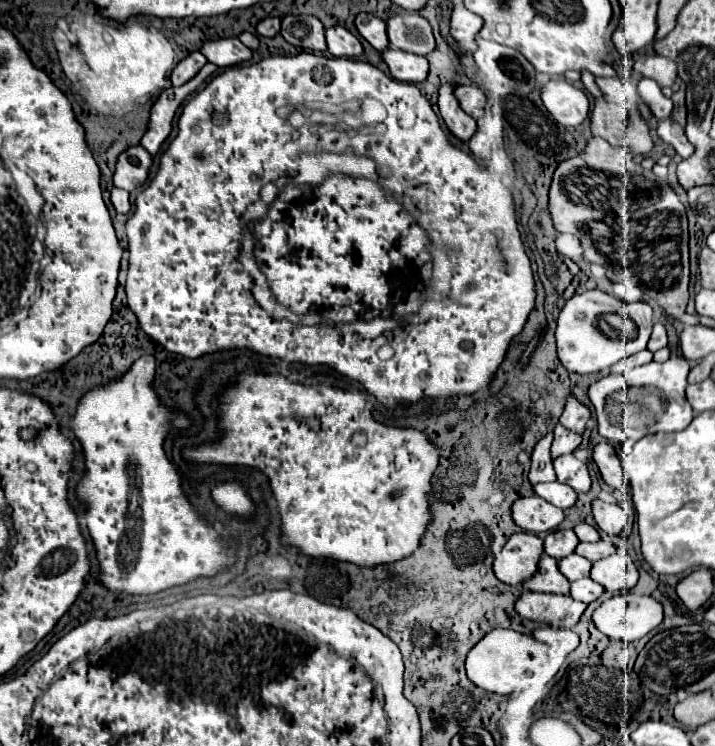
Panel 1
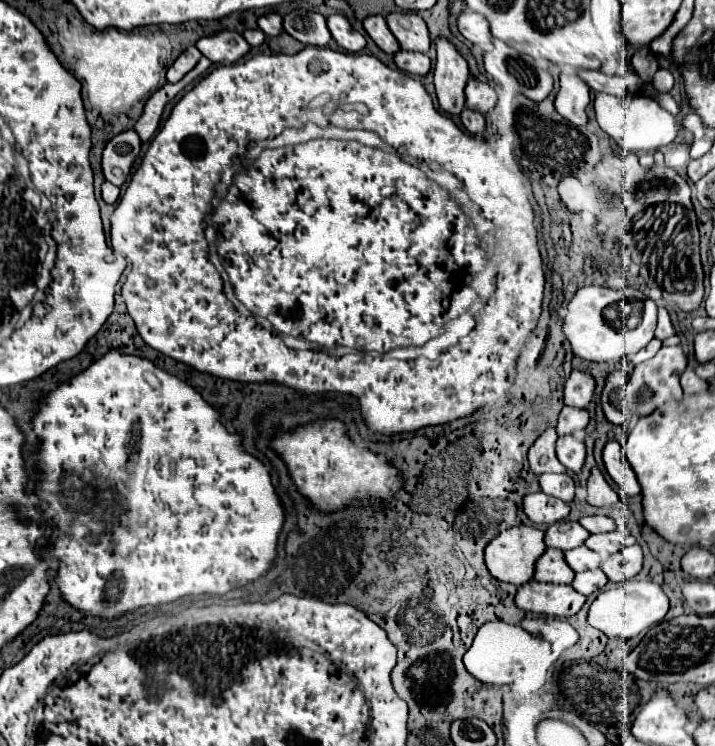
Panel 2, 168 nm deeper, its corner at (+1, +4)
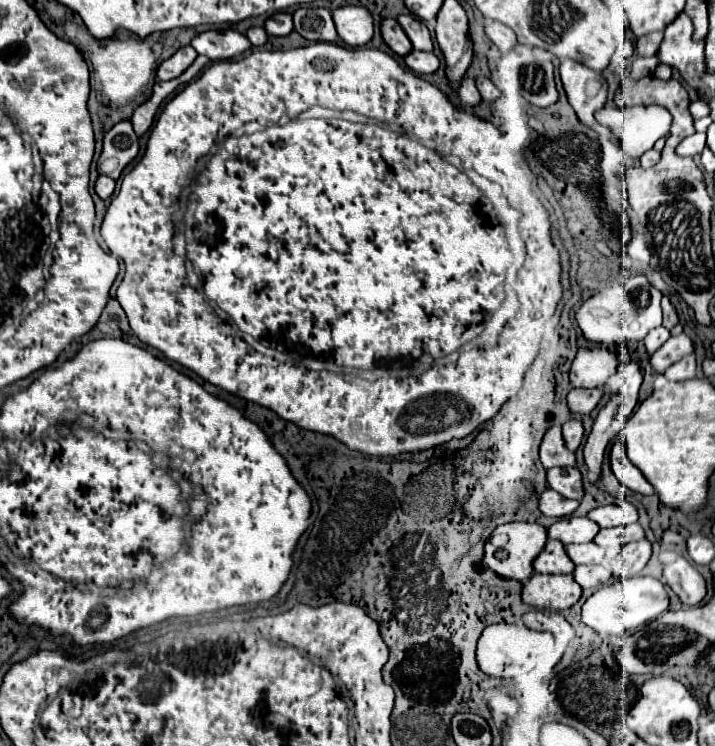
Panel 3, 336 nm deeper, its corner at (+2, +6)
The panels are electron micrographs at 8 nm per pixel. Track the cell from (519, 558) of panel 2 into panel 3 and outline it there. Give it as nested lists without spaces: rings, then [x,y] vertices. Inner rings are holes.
[[[511,522],[497,526],[491,538],[485,544],[485,560],[483,564],[497,572],[503,578],[525,582],[533,574],[533,560],[539,556],[543,546],[547,544],[547,528],[529,522]]]

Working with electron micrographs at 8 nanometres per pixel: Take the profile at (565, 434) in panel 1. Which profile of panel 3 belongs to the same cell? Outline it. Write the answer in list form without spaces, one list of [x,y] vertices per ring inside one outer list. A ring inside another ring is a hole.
[[[571,388],[567,402],[569,402],[569,410],[573,410],[573,414],[589,414],[601,400],[603,392],[601,388]]]

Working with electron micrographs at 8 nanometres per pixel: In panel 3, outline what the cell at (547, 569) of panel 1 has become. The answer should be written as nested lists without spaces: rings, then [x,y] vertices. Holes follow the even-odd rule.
[[[549,540],[543,552],[535,558],[533,568],[541,574],[571,574],[575,570],[575,564],[567,556],[565,546],[559,540]]]

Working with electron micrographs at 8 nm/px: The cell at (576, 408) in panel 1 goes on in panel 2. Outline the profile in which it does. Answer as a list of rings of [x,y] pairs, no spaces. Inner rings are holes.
[[[574,370],[564,386],[564,404],[572,408],[586,408],[594,394],[594,378],[586,372]]]

